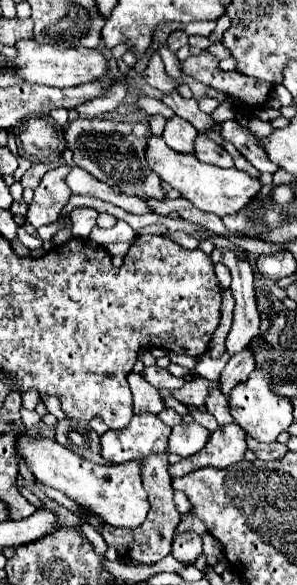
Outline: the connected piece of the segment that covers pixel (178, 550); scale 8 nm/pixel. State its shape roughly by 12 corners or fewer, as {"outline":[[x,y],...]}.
{"outline":[[200,535],[174,537],[172,557],[192,565],[202,553]]}

